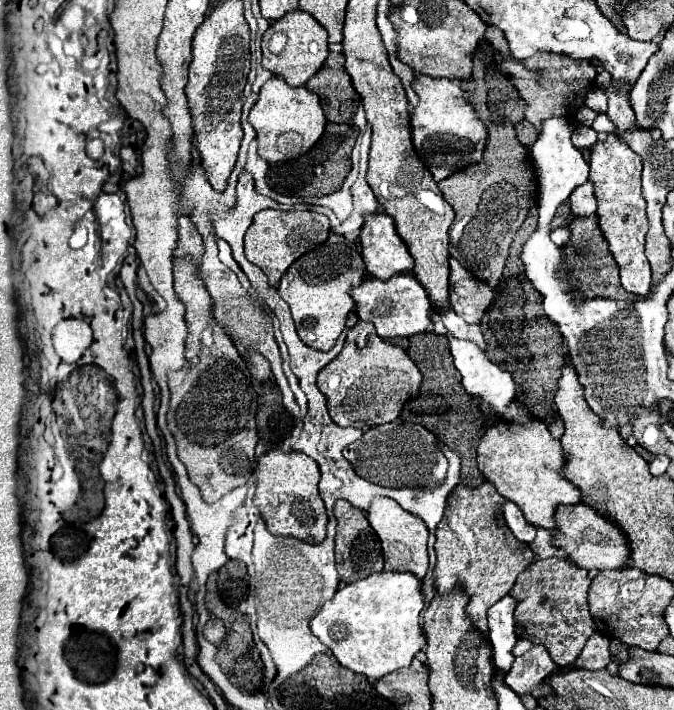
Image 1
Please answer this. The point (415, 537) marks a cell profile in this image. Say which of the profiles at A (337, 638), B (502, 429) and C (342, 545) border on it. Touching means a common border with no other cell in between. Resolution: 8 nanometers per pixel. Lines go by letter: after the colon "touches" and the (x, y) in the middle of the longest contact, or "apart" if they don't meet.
A: touches (403, 571)
B: apart
C: touches (378, 537)

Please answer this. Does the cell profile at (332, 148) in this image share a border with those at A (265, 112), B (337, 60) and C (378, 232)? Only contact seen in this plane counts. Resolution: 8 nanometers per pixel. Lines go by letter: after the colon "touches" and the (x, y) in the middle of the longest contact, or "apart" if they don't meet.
A: touches (304, 152)
B: touches (339, 123)
C: apart

